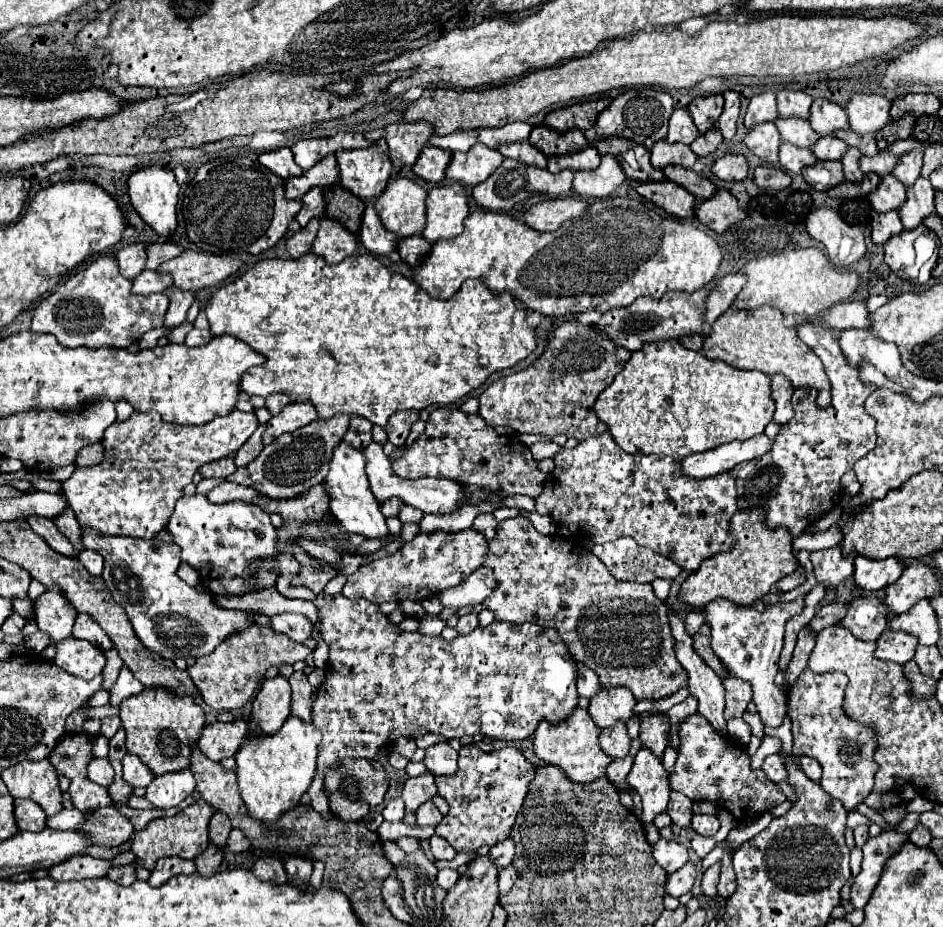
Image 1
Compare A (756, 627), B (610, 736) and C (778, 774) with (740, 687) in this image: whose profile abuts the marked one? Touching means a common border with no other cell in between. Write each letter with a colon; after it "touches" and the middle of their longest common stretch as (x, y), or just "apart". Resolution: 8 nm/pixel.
A: touches (745, 681)
B: apart
C: apart

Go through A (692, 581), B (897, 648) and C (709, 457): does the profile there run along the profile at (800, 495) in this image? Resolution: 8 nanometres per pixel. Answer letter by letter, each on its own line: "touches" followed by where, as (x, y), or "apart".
A: touches (765, 522)
B: apart
C: touches (755, 458)

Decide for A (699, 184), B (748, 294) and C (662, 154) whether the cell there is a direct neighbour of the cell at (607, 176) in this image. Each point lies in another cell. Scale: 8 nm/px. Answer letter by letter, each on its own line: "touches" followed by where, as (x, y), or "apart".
A: apart
B: apart
C: apart

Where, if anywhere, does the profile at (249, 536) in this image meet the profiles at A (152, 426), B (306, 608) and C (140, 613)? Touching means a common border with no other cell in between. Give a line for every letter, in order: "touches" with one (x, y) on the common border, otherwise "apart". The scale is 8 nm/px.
A: touches (173, 509)
B: touches (242, 593)
C: touches (179, 549)

